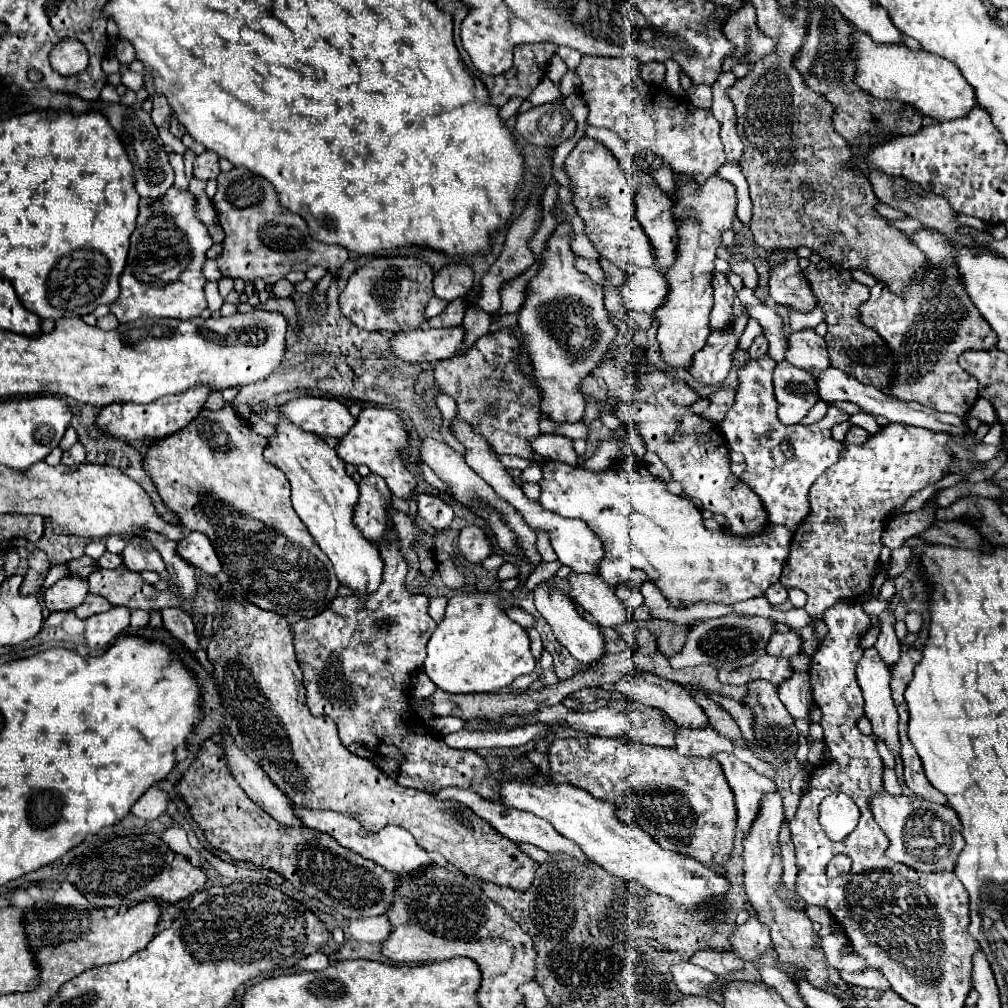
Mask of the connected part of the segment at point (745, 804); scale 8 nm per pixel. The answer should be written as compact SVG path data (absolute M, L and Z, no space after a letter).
M717 754L715 760L721 764L723 774L735 794L735 806L737 806L737 826L747 836L751 832L753 822L759 816L761 810L761 798L769 792L777 792L777 786L773 780L757 774L751 766L737 760L733 754Z

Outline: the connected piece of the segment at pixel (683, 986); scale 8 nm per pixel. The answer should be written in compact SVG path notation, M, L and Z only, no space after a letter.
M681 962L671 968L677 988L685 996L709 996L713 990L715 976L705 968L699 968L691 962Z

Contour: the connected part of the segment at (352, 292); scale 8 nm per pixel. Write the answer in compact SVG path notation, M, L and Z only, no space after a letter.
M407 256L407 258L373 258L363 268L359 268L347 282L345 290L339 296L339 306L343 314L359 328L365 330L381 330L381 332L407 332L407 328L417 328L425 322L423 308L433 298L431 290L433 272L429 264L421 258Z

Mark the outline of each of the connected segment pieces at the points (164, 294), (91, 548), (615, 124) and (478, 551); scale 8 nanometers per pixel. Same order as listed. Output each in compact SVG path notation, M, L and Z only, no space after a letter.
M171 186L159 200L151 200L149 202L149 208L143 208L143 202L141 202L141 210L139 210L139 216L137 216L137 228L131 236L131 250L129 250L129 258L127 258L127 266L125 266L125 272L121 274L121 296L109 306L111 308L111 314L115 314L115 318L121 322L121 324L127 324L127 322L133 322L137 318L177 318L177 320L189 320L189 318L197 318L205 308L207 308L207 300L205 300L205 284L207 284L207 278L203 276L203 264L207 260L205 252L213 246L213 240L209 236L209 230L207 226L197 218L197 198L193 196L191 190L181 190L177 186Z
M103 540L89 542L89 544L85 544L83 550L85 550L85 556L89 556L89 558L93 558L93 560L99 560L101 554L105 552L105 542L103 542Z
M583 56L577 76L581 78L579 96L589 110L587 124L617 132L637 154L643 154L645 150L659 154L675 172L693 176L699 184L725 164L725 150L719 140L721 124L717 124L711 110L693 108L687 100L671 98L659 88L655 96L653 88L643 82L637 60L631 56L621 60Z
M467 526L459 534L459 550L469 562L483 562L491 554L491 542L483 528Z

